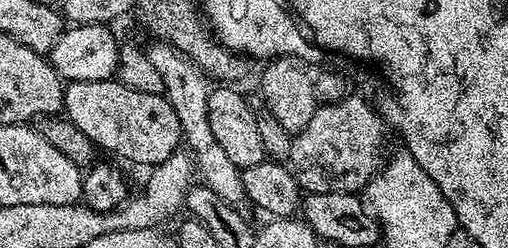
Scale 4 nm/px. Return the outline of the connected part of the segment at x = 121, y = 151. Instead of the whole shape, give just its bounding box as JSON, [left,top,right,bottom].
[63,80,182,168]

